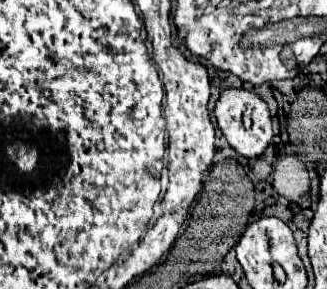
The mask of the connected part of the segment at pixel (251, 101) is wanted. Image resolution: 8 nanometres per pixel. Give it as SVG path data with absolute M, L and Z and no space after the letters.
M227 89L221 93L217 105L215 105L215 117L219 123L219 129L223 131L227 143L235 149L237 155L245 159L261 157L271 143L273 129L271 129L271 115L267 109L267 103L257 97L255 93L241 91L241 89Z

